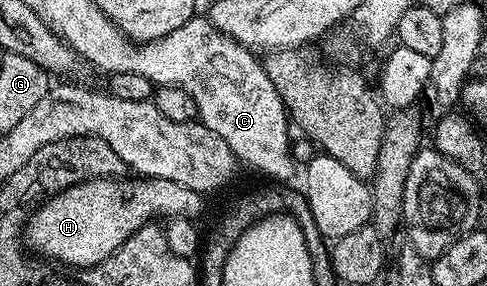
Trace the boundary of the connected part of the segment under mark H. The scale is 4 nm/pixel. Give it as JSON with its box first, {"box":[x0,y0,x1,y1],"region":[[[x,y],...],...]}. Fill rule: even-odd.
{"box":[25,176,204,268],"region":[[[102,176],[96,180],[86,180],[83,184],[74,184],[65,190],[47,197],[42,204],[27,218],[25,225],[25,244],[32,253],[46,258],[59,266],[88,268],[94,264],[102,264],[105,258],[113,255],[128,236],[139,230],[141,226],[150,224],[155,216],[174,218],[186,215],[187,219],[198,221],[203,212],[204,193],[194,192],[177,182],[169,182],[165,178],[108,178]]]}

